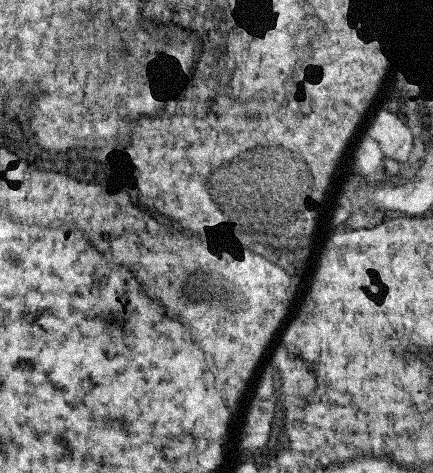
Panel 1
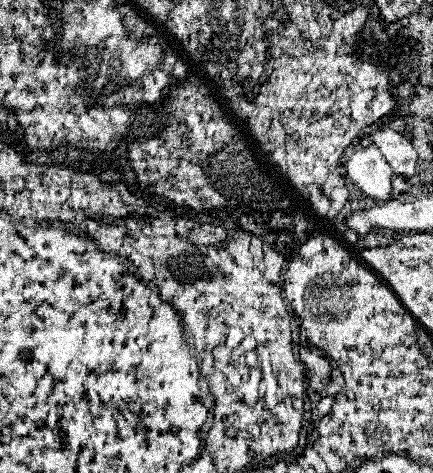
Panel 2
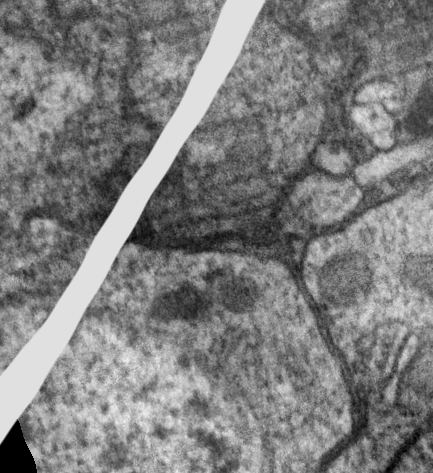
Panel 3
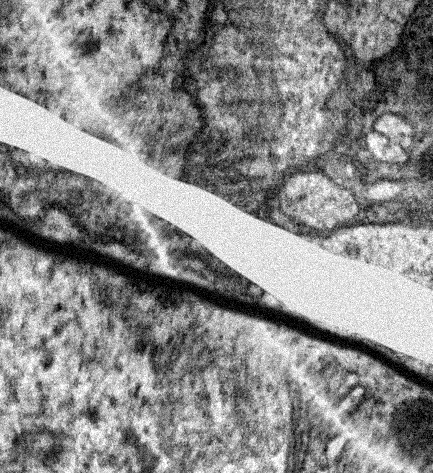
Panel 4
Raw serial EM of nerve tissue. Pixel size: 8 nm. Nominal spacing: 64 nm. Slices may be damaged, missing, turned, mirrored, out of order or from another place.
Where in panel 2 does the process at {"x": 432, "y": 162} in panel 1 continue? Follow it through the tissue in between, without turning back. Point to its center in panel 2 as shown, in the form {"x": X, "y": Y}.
{"x": 422, "y": 216}

